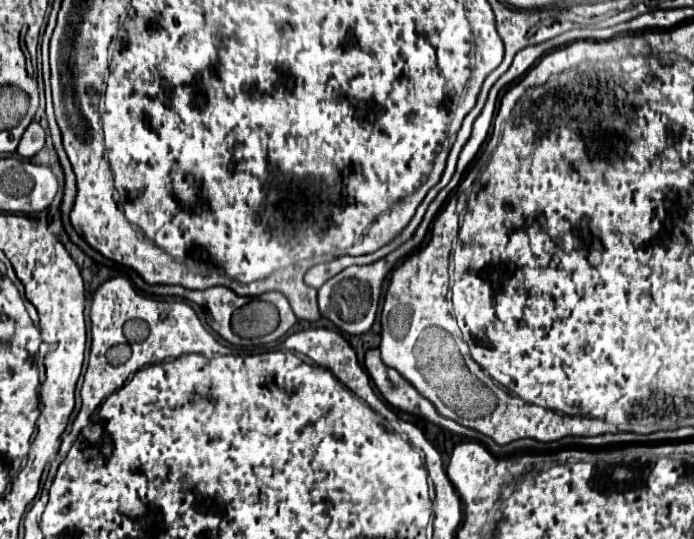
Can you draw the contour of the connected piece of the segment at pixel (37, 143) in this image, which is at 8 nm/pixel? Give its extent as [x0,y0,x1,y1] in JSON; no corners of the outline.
[17,121,45,159]

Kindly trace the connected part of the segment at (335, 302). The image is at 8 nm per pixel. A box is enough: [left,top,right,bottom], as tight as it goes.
[319,243,415,335]

